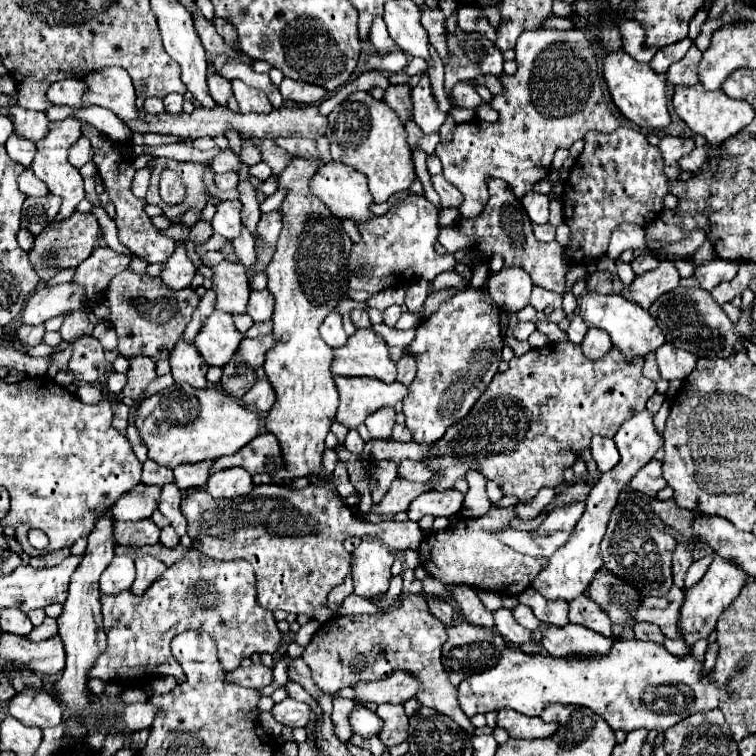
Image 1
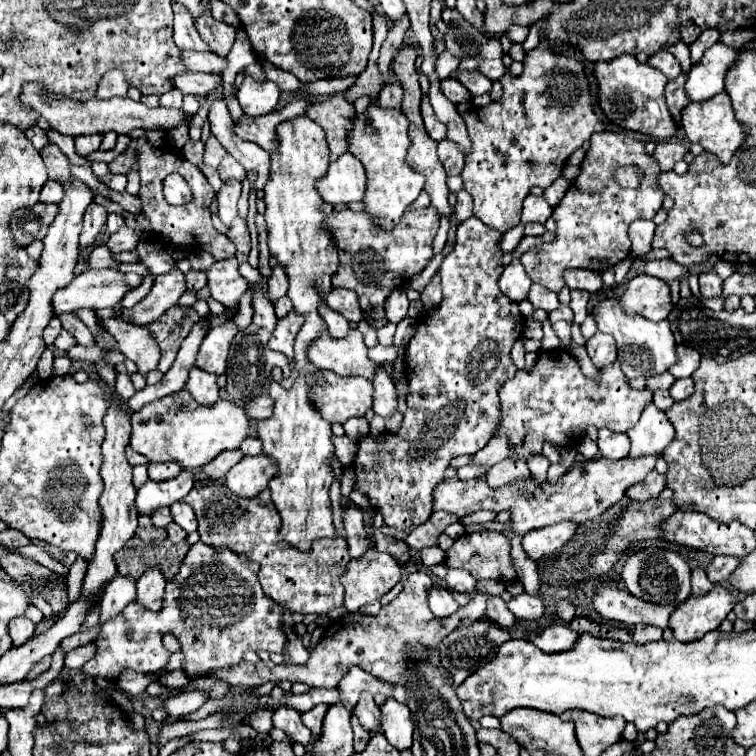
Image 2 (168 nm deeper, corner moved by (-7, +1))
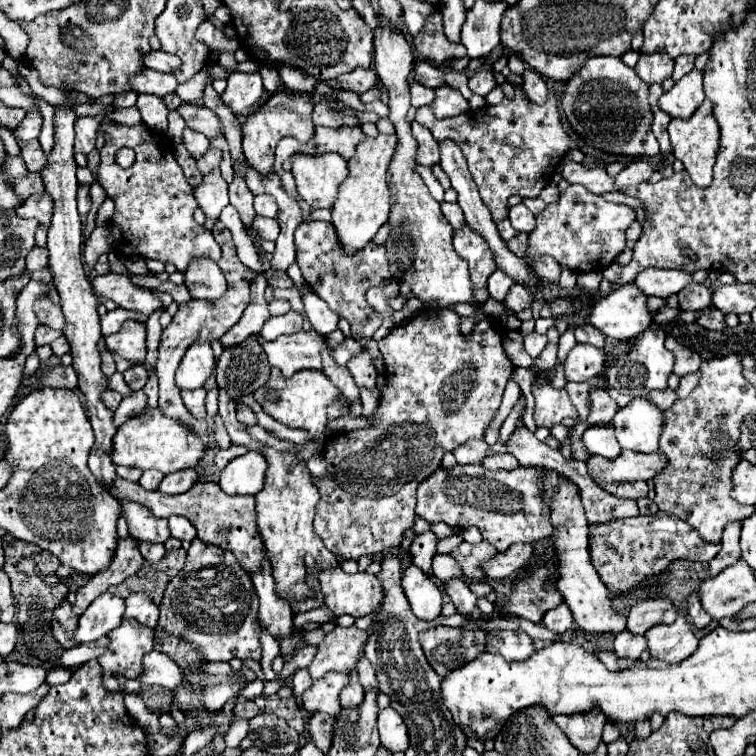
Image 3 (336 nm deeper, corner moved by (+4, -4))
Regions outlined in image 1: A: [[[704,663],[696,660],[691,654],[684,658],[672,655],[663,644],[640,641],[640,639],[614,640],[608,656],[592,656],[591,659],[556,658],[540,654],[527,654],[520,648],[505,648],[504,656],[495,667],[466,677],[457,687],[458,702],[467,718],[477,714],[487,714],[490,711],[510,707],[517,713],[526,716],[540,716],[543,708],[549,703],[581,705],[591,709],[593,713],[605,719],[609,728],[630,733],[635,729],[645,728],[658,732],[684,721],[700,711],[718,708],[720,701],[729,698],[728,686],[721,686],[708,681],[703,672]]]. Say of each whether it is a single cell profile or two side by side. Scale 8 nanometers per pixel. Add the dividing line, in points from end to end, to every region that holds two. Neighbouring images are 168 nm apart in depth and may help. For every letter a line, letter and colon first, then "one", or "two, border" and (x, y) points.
A: one

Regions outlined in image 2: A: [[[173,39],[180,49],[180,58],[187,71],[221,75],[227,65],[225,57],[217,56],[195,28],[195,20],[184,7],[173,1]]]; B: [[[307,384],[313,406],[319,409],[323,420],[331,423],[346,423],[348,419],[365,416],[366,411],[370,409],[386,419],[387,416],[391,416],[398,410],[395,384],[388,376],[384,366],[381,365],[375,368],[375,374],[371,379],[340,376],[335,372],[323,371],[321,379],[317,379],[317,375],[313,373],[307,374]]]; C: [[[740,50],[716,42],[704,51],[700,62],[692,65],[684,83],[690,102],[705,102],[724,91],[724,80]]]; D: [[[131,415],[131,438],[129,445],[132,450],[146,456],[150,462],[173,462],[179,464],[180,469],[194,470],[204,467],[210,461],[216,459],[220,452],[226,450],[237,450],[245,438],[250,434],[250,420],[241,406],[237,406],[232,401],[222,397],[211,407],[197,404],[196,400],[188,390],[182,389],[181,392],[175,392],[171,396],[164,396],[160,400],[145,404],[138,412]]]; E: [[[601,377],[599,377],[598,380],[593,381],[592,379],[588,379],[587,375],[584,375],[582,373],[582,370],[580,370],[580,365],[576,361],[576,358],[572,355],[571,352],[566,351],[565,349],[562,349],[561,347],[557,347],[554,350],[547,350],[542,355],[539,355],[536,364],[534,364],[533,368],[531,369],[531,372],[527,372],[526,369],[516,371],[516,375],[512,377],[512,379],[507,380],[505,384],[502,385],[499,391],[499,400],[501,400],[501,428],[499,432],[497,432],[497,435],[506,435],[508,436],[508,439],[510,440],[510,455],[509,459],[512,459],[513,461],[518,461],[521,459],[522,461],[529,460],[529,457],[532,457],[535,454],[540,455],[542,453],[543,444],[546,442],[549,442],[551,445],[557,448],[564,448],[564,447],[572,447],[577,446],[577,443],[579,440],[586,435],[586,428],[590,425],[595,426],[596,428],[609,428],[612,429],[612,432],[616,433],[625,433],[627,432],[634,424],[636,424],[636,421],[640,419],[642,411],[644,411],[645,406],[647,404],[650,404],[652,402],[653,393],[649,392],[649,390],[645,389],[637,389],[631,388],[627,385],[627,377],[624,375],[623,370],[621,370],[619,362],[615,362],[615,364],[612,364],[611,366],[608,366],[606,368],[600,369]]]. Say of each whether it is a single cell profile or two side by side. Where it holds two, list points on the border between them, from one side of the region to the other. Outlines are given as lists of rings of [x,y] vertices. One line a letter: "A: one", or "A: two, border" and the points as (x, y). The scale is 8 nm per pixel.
A: two, border (181, 49), (187, 48), (212, 52)
B: two, border (371, 379), (371, 394), (372, 408)
C: one
D: one
E: one

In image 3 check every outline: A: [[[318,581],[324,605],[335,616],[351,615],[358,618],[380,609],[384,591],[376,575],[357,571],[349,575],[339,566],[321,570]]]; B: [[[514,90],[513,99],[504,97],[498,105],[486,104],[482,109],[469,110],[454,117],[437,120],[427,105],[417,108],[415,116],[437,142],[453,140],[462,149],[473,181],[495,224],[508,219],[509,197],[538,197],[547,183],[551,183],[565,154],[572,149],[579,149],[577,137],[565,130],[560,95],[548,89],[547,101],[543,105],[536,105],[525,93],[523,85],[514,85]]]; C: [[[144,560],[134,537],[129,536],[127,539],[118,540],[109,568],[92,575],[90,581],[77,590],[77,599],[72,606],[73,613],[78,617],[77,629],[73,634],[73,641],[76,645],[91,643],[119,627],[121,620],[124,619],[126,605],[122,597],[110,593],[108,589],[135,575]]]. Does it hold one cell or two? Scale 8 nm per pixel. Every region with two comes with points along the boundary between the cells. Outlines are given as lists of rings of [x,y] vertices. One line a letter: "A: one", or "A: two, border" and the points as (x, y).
A: one
B: one
C: two, border (108, 590), (101, 593), (78, 617)

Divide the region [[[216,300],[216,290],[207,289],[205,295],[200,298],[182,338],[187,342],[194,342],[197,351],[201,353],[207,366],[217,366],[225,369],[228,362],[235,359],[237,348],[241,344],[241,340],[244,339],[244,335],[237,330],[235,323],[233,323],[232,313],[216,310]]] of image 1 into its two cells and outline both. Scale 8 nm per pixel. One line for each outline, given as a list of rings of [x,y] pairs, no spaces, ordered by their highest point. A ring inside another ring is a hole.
[[[207,289],[205,295],[200,298],[199,304],[195,311],[192,314],[191,321],[187,324],[187,328],[183,332],[182,338],[187,342],[194,342],[195,336],[201,330],[201,327],[206,323],[206,319],[208,319],[213,313],[216,311],[216,290]]]
[[[213,311],[195,336],[194,344],[207,366],[225,369],[228,362],[235,359],[237,348],[244,335],[237,330],[233,322],[232,313]]]

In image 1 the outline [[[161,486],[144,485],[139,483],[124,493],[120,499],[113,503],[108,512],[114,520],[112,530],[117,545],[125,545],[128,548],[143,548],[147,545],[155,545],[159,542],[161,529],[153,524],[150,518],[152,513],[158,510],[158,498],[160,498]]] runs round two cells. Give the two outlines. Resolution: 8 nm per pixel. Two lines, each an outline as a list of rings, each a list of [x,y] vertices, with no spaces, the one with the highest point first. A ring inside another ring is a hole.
[[[140,482],[113,503],[108,512],[114,521],[131,522],[148,519],[158,510],[160,493],[161,486],[144,485]]]
[[[151,518],[131,522],[114,521],[112,530],[116,544],[128,548],[155,545],[159,542],[161,532]]]

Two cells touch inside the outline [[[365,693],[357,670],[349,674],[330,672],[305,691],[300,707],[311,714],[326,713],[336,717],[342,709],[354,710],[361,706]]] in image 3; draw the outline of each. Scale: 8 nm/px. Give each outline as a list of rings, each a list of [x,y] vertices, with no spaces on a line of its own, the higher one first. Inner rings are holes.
[[[357,670],[349,672],[349,684],[341,690],[339,700],[341,702],[342,709],[354,710],[361,706],[366,691],[363,690],[361,682],[358,678]]]
[[[345,672],[326,673],[322,679],[314,682],[302,695],[300,707],[306,712],[326,713],[336,717],[342,710],[339,695],[349,684],[349,675]]]

